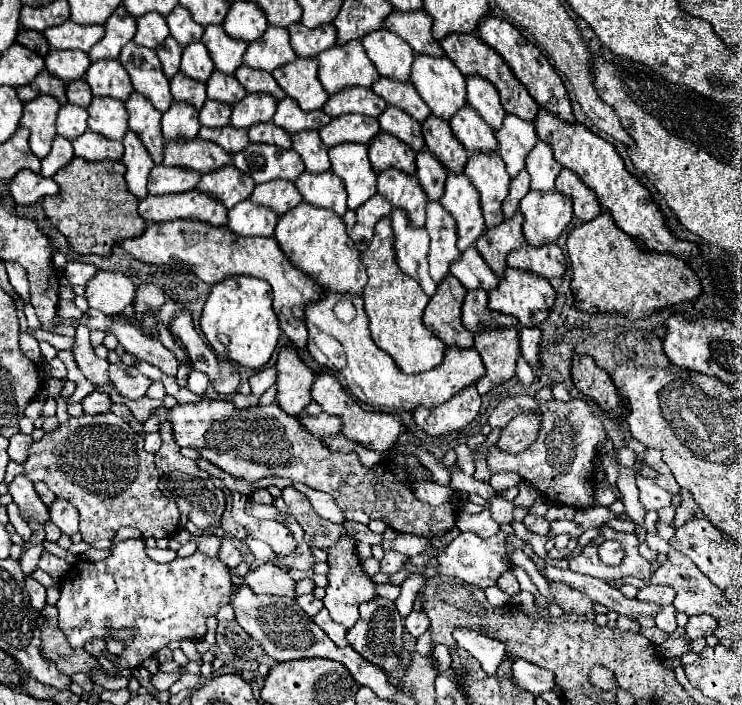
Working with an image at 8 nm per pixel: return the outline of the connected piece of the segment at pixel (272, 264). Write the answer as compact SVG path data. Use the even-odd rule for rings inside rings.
M179 219L179 223L149 223L143 235L125 239L121 247L143 263L185 263L193 267L193 273L207 285L215 285L233 275L265 279L273 287L273 309L277 313L279 327L295 347L307 351L305 307L323 299L325 291L323 287L315 285L315 281L311 281L305 273L295 269L289 259L285 259L285 253L279 249L273 237L241 237L235 235L229 227L207 227L207 223L187 223ZM285 307L291 307L293 317L285 315Z

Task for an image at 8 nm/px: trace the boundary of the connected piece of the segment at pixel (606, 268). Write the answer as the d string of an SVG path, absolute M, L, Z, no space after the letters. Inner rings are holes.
M607 211L591 223L575 227L567 239L567 251L573 267L575 305L587 313L621 313L635 321L665 307L695 301L701 295L699 277L681 257L641 251L637 241L621 231Z

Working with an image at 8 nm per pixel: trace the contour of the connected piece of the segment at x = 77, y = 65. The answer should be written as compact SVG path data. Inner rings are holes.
M51 49L45 57L45 67L51 75L63 81L77 81L81 79L91 65L91 59L83 51L59 51Z

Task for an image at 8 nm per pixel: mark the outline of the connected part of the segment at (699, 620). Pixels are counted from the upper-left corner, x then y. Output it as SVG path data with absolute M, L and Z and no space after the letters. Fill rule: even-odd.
M699 615L699 617L689 617L689 623L685 627L685 635L689 639L699 639L699 637L713 635L715 629L717 629L717 621L711 615Z

